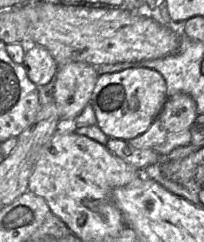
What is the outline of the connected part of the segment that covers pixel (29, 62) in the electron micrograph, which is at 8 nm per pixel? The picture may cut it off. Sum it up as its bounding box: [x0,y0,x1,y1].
[22,44,59,87]

